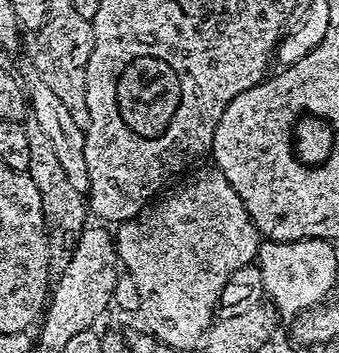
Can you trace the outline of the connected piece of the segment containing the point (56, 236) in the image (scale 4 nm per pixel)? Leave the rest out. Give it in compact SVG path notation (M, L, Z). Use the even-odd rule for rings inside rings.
M36 124L28 127L29 143L31 144L31 164L28 175L39 188L39 196L43 200L43 216L45 217L45 231L49 237L49 276L57 280L66 271L71 256L75 255L76 245L79 244L81 233L87 227L87 198L79 188L67 180L67 172L63 172L59 164L57 153L51 140L43 136L43 132Z

